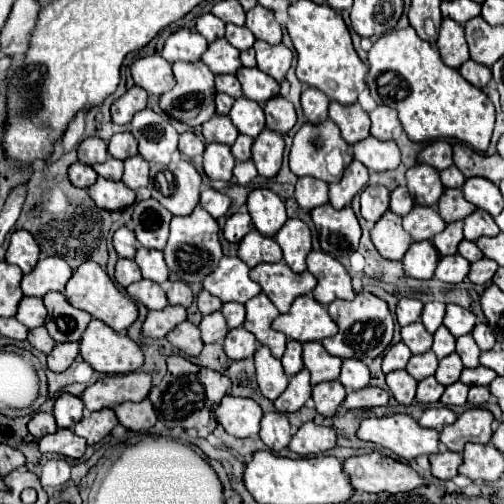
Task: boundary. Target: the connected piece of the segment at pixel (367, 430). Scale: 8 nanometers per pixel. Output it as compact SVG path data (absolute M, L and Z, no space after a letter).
M411 415L367 417L363 419L357 437L391 449L407 461L415 459L417 455L439 451L439 431L421 427Z

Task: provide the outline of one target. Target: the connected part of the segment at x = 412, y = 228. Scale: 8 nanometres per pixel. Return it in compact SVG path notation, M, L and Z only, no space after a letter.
M415 205L403 217L403 229L411 235L411 239L425 241L425 239L433 239L437 233L441 233L445 229L445 221L439 217L435 207Z

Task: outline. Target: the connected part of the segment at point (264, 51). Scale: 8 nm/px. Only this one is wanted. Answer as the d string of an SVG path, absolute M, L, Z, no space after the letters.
M255 41L253 45L255 53L257 53L257 67L271 75L275 81L283 81L291 61L293 61L293 53L283 45L271 45L271 43L263 43L263 41Z

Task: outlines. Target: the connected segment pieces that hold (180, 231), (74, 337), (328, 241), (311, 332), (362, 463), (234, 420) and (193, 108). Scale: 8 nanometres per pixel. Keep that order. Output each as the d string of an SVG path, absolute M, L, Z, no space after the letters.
M199 205L193 209L191 215L173 217L171 235L167 239L163 253L165 253L165 263L173 275L177 275L185 283L203 283L203 277L207 277L223 257L217 221Z
M59 291L47 293L43 297L43 303L45 303L47 313L49 313L47 321L45 321L45 329L49 331L49 335L57 343L79 341L87 323L93 319L89 313L71 307L67 303L65 295L59 293Z
M329 203L311 209L311 219L319 233L319 243L333 257L351 255L361 239L361 227L351 207L333 209Z
M301 295L293 301L289 313L279 315L273 321L273 329L285 333L295 341L321 341L337 333L337 325L329 317L327 309L313 299L313 295Z
M365 453L343 461L343 469L357 491L403 493L425 481L405 463L379 453Z
M227 395L215 409L215 419L235 437L255 437L261 427L263 411L253 399Z
M201 61L197 63L173 63L173 73L177 79L177 85L161 95L161 109L177 119L183 121L191 127L199 127L203 125L207 119L213 117L215 113L215 85L213 85L213 73L209 71L209 67Z

